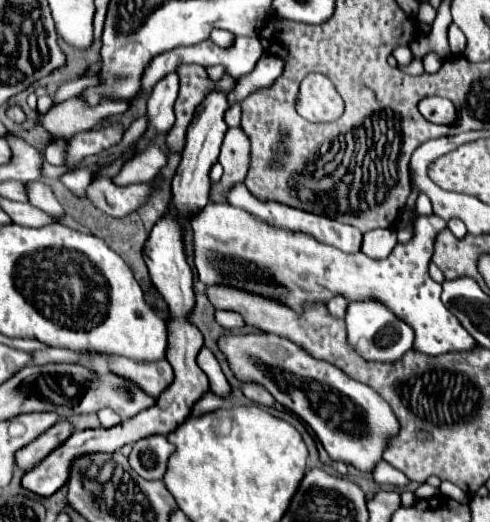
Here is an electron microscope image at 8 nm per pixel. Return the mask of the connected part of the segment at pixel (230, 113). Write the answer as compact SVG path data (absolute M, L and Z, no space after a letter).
M236 103L229 107L225 113L224 120L228 127L239 127L241 121L241 105Z

